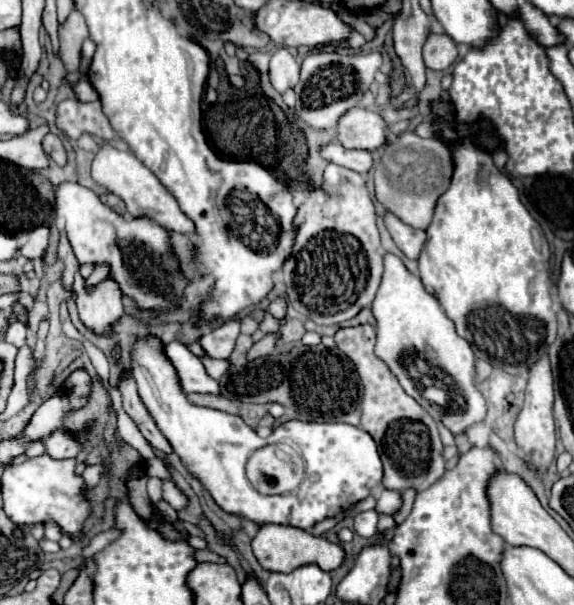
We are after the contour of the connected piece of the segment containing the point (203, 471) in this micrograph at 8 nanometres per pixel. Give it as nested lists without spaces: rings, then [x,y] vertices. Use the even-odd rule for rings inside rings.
[[[143,335],[135,339],[131,349],[131,375],[137,383],[139,397],[159,431],[167,437],[173,451],[183,459],[191,475],[203,483],[215,503],[227,513],[243,515],[257,525],[277,523],[309,529],[325,517],[337,515],[341,509],[365,499],[371,493],[371,487],[381,485],[383,469],[377,445],[373,437],[359,427],[332,421],[304,422],[294,419],[279,425],[269,437],[263,439],[237,415],[189,403],[181,389],[179,375],[165,353],[165,345],[155,335]],[[289,439],[301,449],[307,465],[301,485],[293,493],[285,495],[257,493],[247,479],[249,457],[269,443],[281,443]]]

